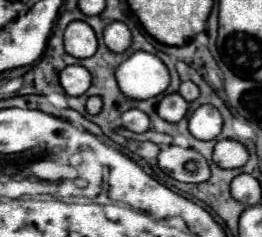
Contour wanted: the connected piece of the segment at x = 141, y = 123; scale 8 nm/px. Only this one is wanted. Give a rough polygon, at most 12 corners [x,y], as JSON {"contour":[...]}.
{"contour":[[140,109],[124,111],[122,127],[134,133],[150,129],[150,119]]}

